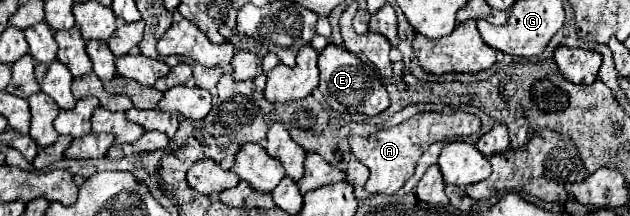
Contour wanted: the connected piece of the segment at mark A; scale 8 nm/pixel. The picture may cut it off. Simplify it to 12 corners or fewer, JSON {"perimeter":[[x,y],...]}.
{"perimeter":[[418,113],[370,139],[348,137],[370,169],[364,189],[392,195],[434,141],[472,135],[470,113]]}

